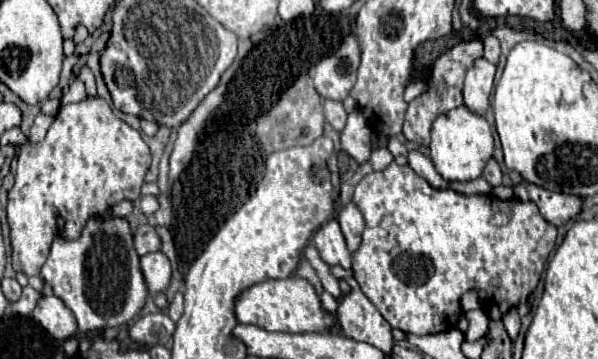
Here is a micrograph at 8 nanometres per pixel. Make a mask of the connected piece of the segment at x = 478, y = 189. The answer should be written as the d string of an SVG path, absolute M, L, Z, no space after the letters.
M480 177L476 181L468 181L468 183L450 183L450 189L454 189L456 193L464 193L464 195L490 195L492 187Z

